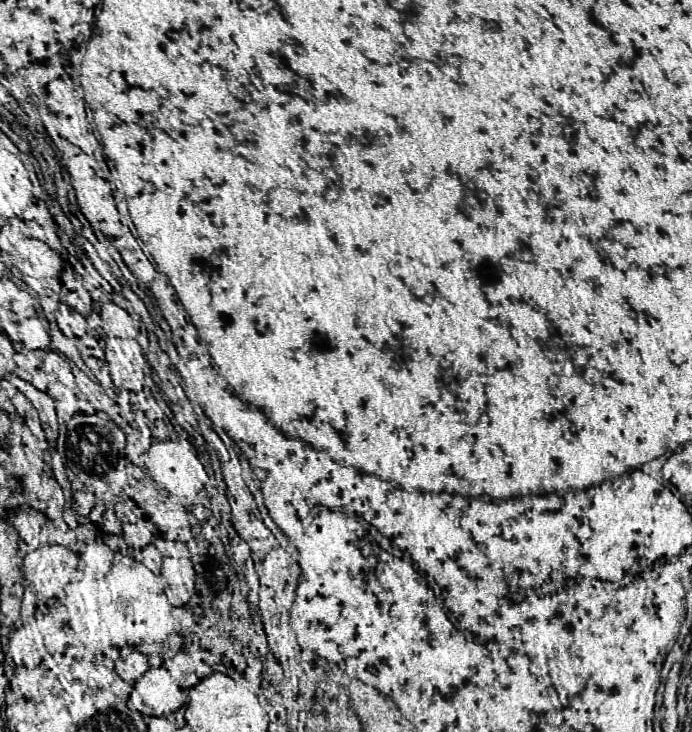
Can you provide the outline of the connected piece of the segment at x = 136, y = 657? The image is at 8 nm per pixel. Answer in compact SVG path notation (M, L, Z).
M136 649L114 661L114 673L128 683L136 683L146 669L148 669L146 657Z

